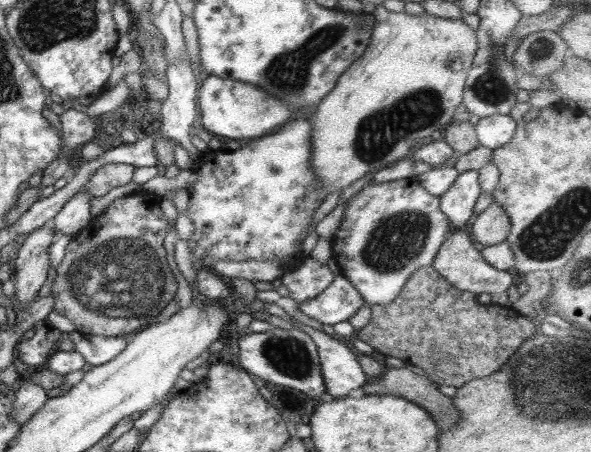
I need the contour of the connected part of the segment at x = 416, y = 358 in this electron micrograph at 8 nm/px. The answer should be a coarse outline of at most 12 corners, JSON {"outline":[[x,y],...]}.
{"outline":[[418,268],[356,336],[437,385],[496,372],[537,320]]}

